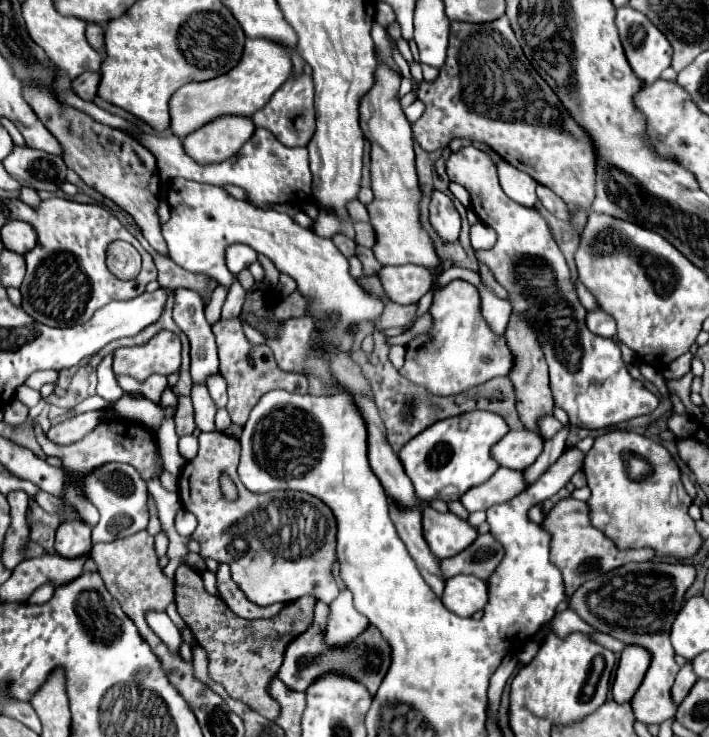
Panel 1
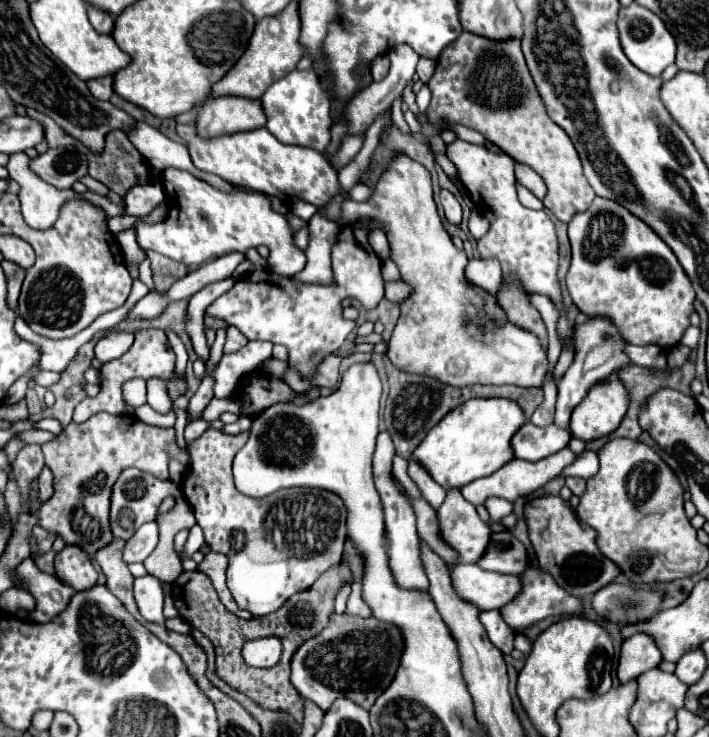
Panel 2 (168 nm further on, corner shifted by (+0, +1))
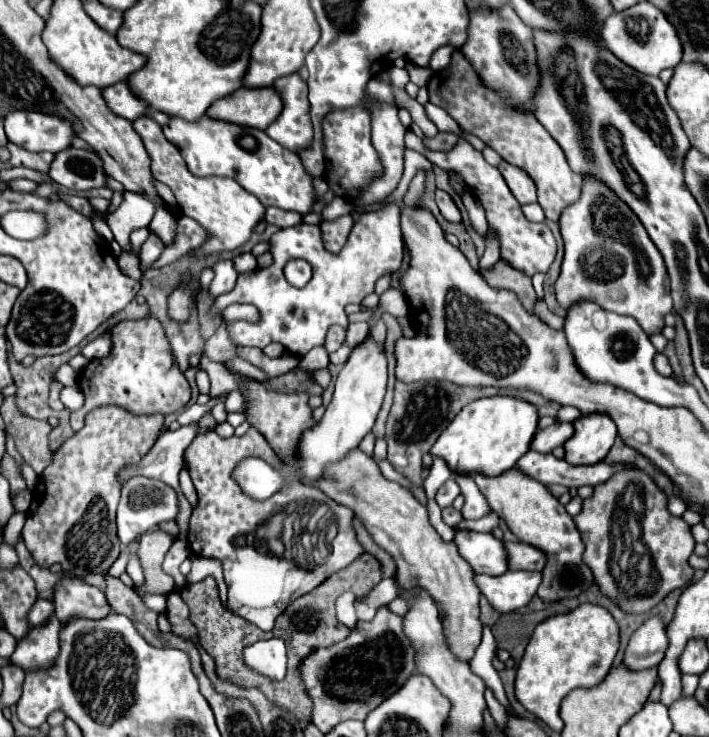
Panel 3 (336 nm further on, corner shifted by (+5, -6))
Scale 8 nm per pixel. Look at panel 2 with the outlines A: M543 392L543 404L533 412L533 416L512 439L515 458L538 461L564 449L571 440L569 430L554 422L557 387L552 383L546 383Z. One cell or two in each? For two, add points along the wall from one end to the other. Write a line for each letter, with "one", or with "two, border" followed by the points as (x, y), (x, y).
A: two, border (530, 419), (538, 426), (545, 426), (553, 422)

